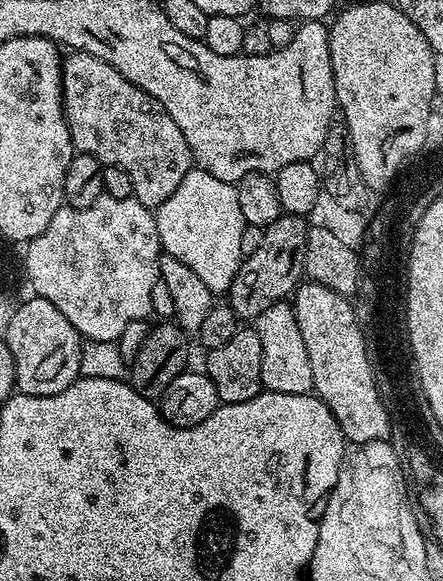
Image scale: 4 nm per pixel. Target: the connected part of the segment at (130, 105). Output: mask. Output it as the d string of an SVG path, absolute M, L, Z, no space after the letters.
M76 50L65 55L60 77L64 117L73 149L98 158L101 165L126 170L134 199L147 208L160 208L194 167L192 151L186 138L182 138L182 130L178 130L178 122L146 90L88 52Z

